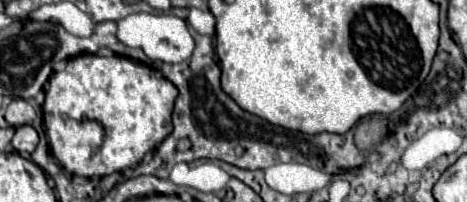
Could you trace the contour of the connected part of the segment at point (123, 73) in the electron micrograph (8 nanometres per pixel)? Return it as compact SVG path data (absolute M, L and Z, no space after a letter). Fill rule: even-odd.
M78 54L67 60L67 66L53 72L45 90L43 122L49 138L49 148L59 166L71 175L91 178L107 176L135 166L143 156L157 148L163 138L173 130L171 112L177 98L177 88L161 76L159 70L137 64L125 56L99 56Z

